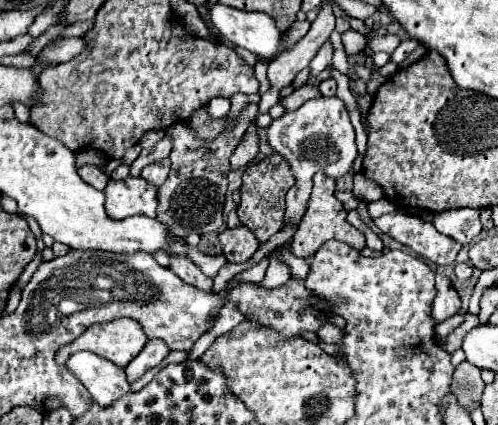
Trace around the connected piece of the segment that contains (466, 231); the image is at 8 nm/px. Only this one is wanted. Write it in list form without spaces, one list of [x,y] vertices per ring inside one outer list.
[[[454,208],[446,212],[438,212],[434,216],[434,226],[440,234],[446,234],[452,240],[460,242],[462,246],[468,246],[482,232],[478,214],[480,210],[474,208]]]

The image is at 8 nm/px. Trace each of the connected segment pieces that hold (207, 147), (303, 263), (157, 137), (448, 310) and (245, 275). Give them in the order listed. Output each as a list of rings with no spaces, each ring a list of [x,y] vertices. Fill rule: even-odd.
[[[246,104],[240,114],[234,118],[226,130],[222,130],[212,140],[202,140],[192,128],[186,128],[184,122],[172,124],[166,130],[166,136],[172,140],[170,162],[172,170],[168,180],[158,188],[158,220],[166,224],[170,234],[186,238],[192,232],[208,234],[220,230],[224,224],[224,196],[228,188],[228,172],[230,172],[230,156],[246,132],[248,124],[256,118],[258,104]]]
[[[284,252],[284,262],[290,266],[294,278],[306,278],[308,276],[308,270],[310,270],[308,260],[302,260],[302,258],[298,258],[298,256],[290,254],[290,252]]]
[[[151,130],[146,132],[139,141],[143,149],[154,147],[165,136],[164,130]]]
[[[436,274],[436,296],[432,302],[432,320],[436,324],[442,324],[444,320],[452,318],[460,310],[460,298],[452,286],[452,280]]]
[[[262,260],[260,264],[252,266],[250,270],[244,270],[244,272],[240,272],[240,276],[236,276],[236,278],[234,278],[234,282],[236,282],[236,280],[250,280],[250,282],[260,282],[260,280],[264,278],[266,266],[268,266],[268,262],[266,262],[266,260]]]

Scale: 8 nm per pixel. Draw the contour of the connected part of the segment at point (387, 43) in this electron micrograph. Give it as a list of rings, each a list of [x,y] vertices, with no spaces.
[[[396,35],[376,36],[369,41],[369,47],[373,52],[386,52],[392,54],[401,40]]]

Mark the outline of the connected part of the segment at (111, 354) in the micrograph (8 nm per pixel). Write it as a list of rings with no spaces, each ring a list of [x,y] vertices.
[[[118,318],[114,322],[102,322],[90,326],[82,336],[72,343],[62,346],[55,355],[58,365],[64,365],[67,359],[78,351],[90,351],[120,368],[126,368],[128,362],[144,348],[146,334],[142,326],[130,318]]]

